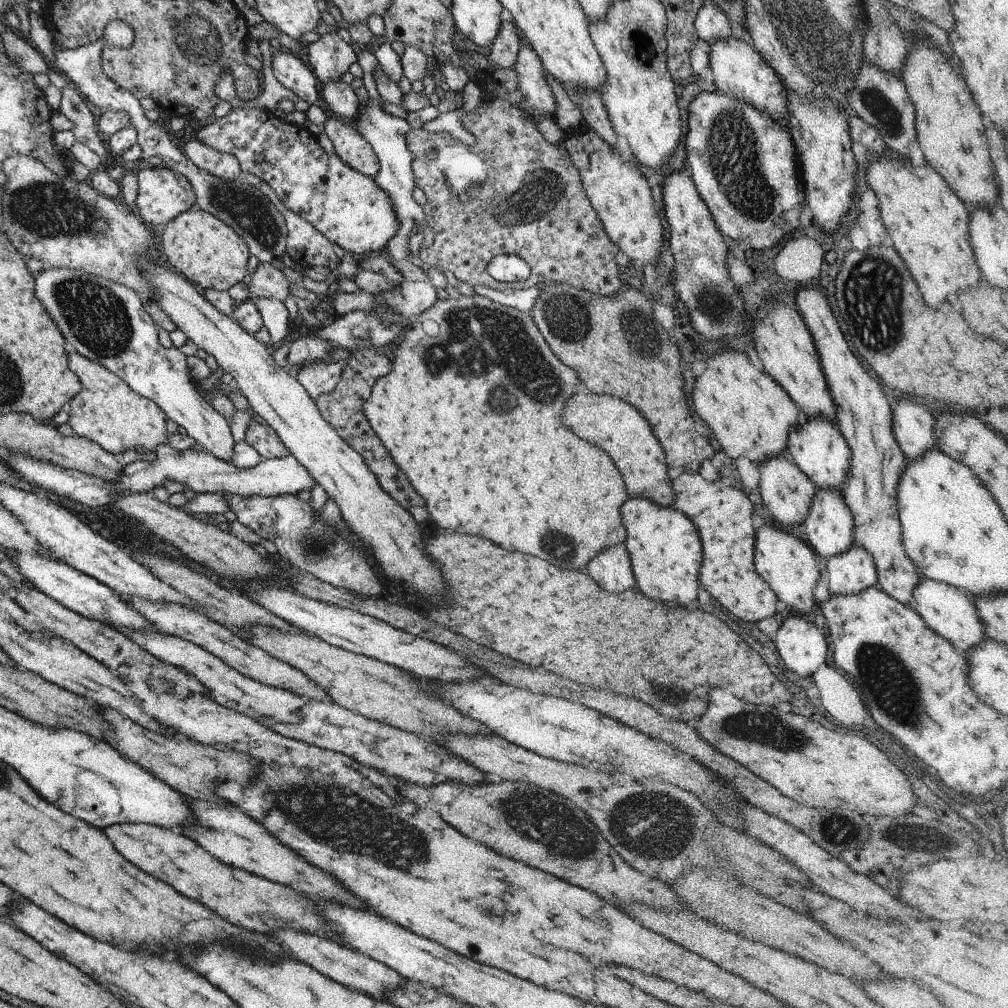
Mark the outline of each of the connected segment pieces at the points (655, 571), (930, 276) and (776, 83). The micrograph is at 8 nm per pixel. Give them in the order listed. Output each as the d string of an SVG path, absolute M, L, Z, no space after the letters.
M645 497L628 498L620 506L626 530L624 545L634 576L635 589L654 601L685 606L696 598L701 543L694 524L672 506L660 507Z
M890 153L889 158L877 158L877 162L869 164L865 170L865 180L873 191L878 203L881 222L886 230L887 242L893 242L895 252L901 256L907 266L911 278L915 280L923 302L935 308L939 302L947 298L947 294L955 294L957 290L966 291L973 288L981 280L980 270L968 243L968 210L958 196L947 186L947 183L926 163L920 166L905 166L897 156Z
M731 36L715 39L707 44L709 44L708 67L711 69L715 88L730 97L751 103L785 128L788 117L787 88L761 55L743 39Z

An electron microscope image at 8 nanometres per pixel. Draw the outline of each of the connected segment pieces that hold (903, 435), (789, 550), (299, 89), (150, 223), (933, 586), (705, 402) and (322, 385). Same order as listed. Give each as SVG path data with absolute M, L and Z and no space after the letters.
M899 398L892 410L892 433L906 460L920 459L935 447L935 416L909 398Z
M762 524L754 531L753 566L755 572L767 583L774 595L785 602L791 613L805 616L816 603L811 590L815 586L819 569L815 565L812 549L795 535L778 526Z
M278 52L272 56L271 68L277 82L293 92L297 100L305 100L309 105L320 102L317 80L297 56Z
M167 167L139 169L136 177L138 187L132 208L149 228L156 231L178 214L195 207L194 190L190 182L184 176L171 172L171 169Z
M920 576L918 585L915 585L911 594L911 607L921 617L924 625L950 642L959 654L966 656L971 647L977 646L985 638L976 606L967 591Z
M723 350L705 360L705 372L695 378L695 386L688 396L693 416L705 423L707 432L712 432L726 456L735 461L745 457L755 464L763 459L784 453L786 436L789 429L799 425L800 414L795 403L787 393L764 371L760 372L751 361L735 350Z
M322 360L310 362L300 367L295 378L307 392L309 398L315 401L319 394L325 394L335 388L344 368L348 371L349 360L339 360L338 363L326 363Z

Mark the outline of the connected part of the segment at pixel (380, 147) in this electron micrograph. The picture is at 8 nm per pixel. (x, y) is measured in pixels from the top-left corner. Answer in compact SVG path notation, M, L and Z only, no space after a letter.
M368 98L364 105L359 104L359 108L354 118L354 128L361 135L363 140L369 143L373 149L375 156L378 158L379 170L374 176L375 184L388 194L390 198L394 215L398 218L399 228L397 232L387 241L386 248L383 250L385 256L393 262L407 261L407 242L411 234L415 234L425 227L424 215L419 206L411 197L411 190L414 186L414 178L412 175L410 152L405 146L405 135L410 127L405 119L393 117L383 111L381 104L383 102L377 99Z

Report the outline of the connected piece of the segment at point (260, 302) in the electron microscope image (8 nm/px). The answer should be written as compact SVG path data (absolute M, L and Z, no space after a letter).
M253 297L250 299L262 318L262 325L270 334L269 349L276 349L287 333L291 332L289 316L282 301L276 298Z

